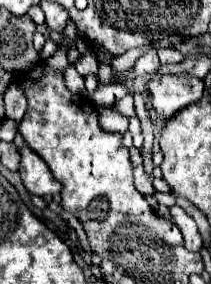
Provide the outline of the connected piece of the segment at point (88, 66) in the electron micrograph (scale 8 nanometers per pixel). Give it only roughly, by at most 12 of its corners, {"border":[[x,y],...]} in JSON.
{"border":[[84,53],[76,61],[76,69],[82,77],[98,77],[102,61],[96,53]]}

